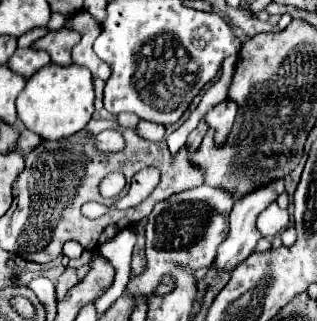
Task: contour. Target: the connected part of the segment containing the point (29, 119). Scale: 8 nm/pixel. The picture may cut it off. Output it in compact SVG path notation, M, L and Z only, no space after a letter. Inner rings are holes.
M48 64L40 68L28 82L26 88L20 92L18 100L18 118L24 128L36 132L44 140L60 140L80 132L94 114L94 88L92 76L88 68L70 64L70 66L56 66Z

